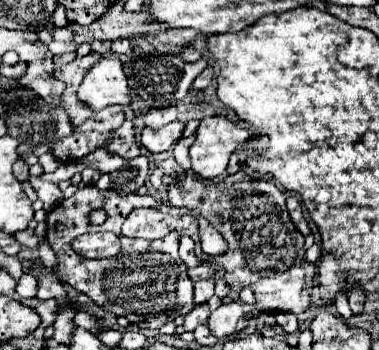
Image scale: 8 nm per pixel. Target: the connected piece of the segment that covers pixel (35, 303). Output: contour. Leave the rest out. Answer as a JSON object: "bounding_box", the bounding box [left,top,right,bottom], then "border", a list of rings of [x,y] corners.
{"bounding_box":[20,299,58,331],"border":[[[20,299],[26,307],[30,309],[38,309],[38,315],[42,317],[42,323],[40,323],[40,331],[44,331],[46,327],[50,327],[56,317],[58,317],[58,303],[54,299],[48,299],[48,301],[40,301],[40,299]]]}

